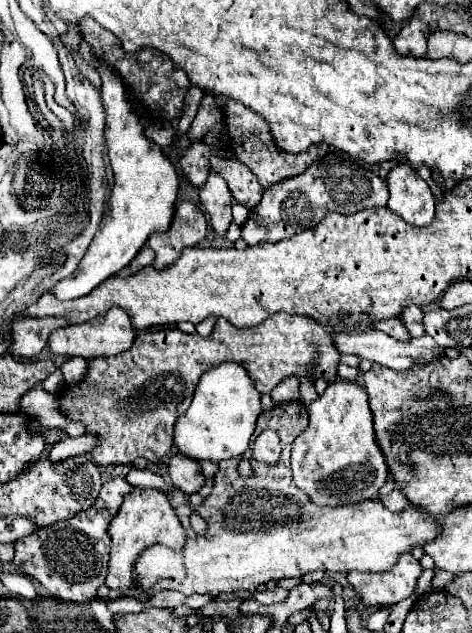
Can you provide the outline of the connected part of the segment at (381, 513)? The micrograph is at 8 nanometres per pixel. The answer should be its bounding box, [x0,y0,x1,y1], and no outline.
[134,401,440,599]

